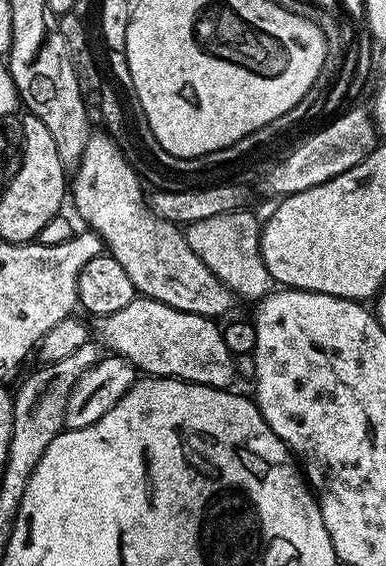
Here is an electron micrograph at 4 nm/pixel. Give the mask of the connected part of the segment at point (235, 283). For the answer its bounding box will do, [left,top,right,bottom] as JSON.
[185,210,275,302]

